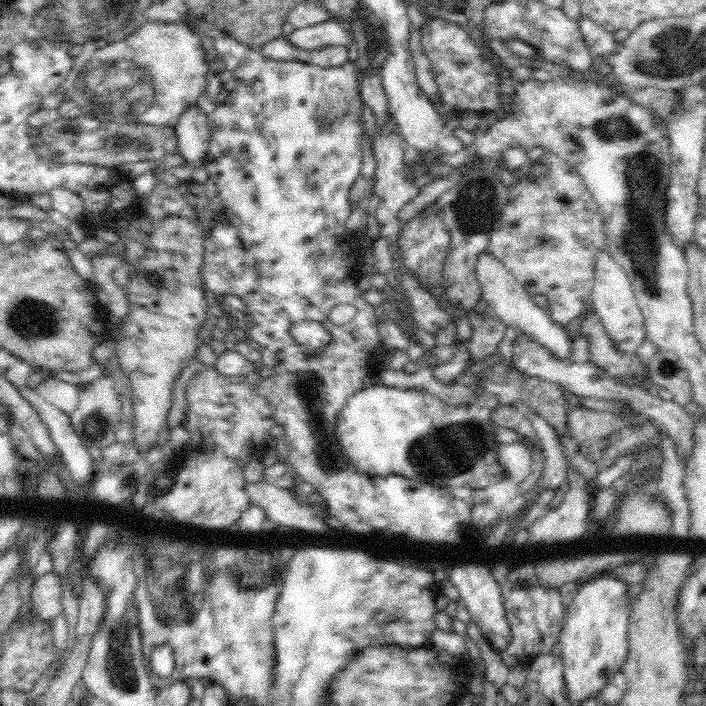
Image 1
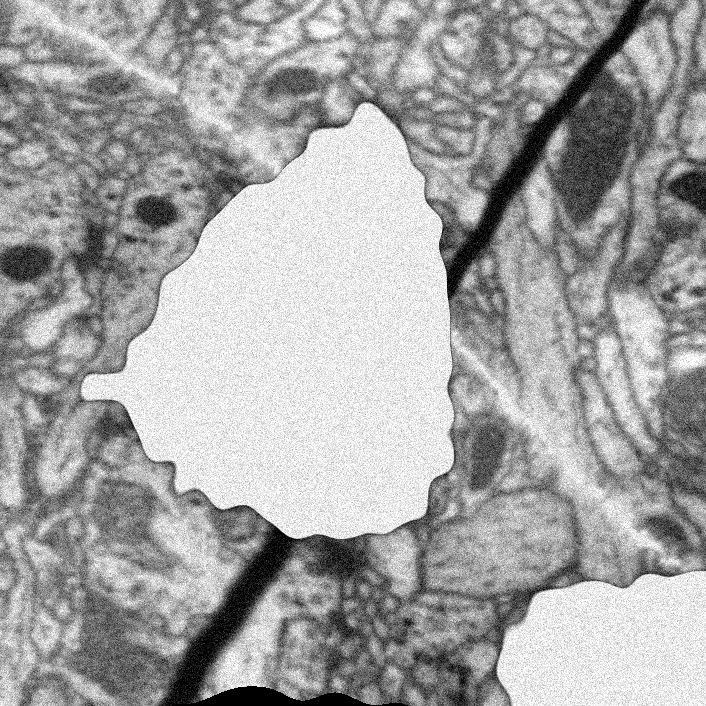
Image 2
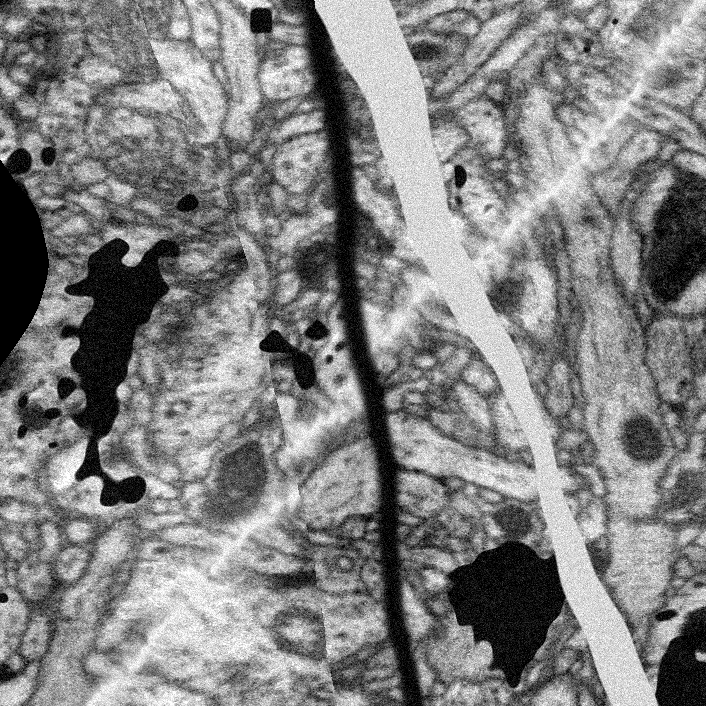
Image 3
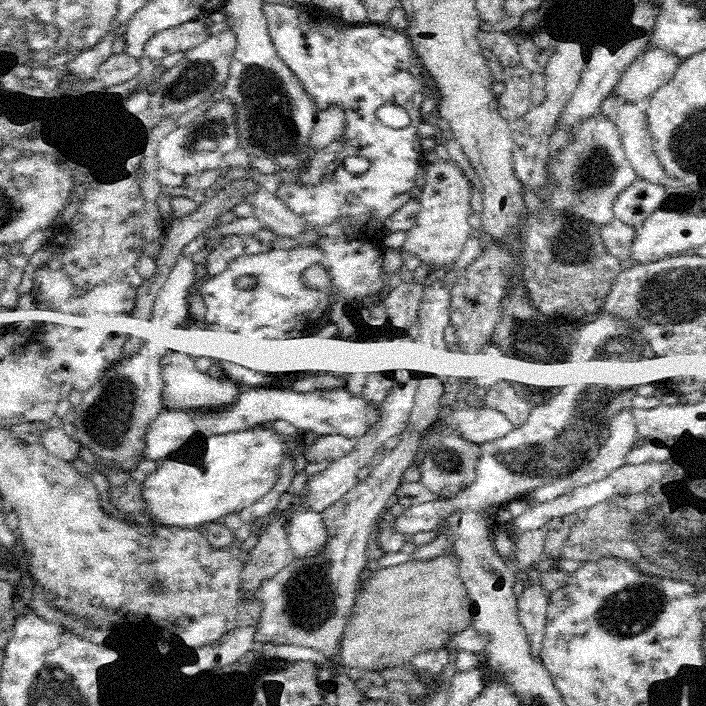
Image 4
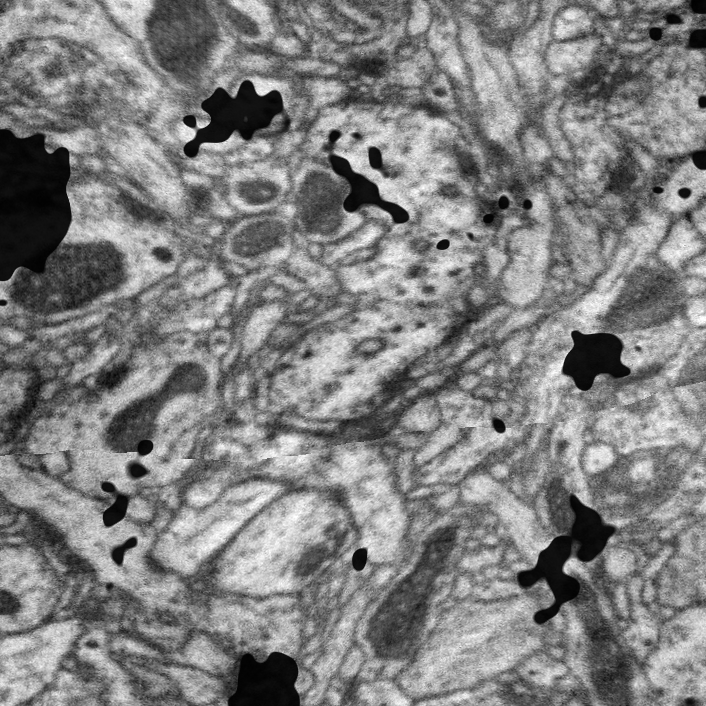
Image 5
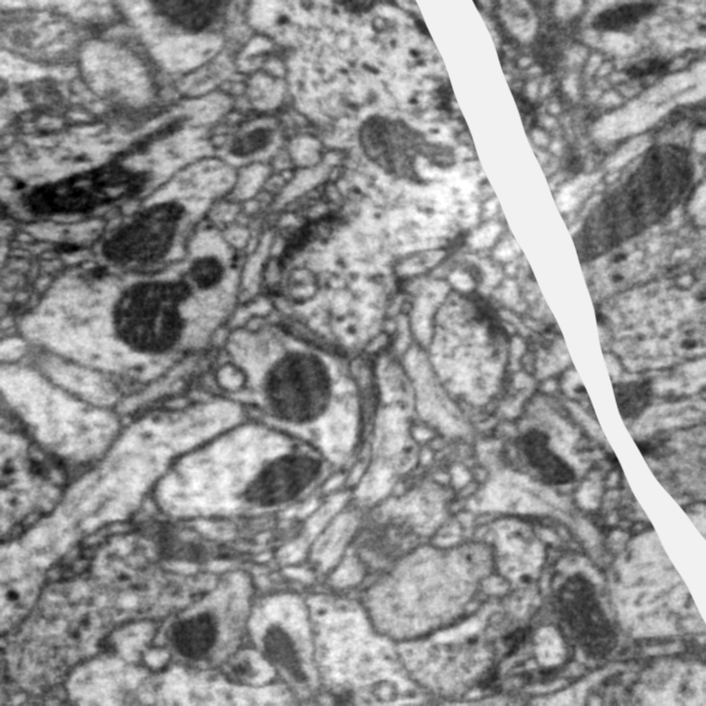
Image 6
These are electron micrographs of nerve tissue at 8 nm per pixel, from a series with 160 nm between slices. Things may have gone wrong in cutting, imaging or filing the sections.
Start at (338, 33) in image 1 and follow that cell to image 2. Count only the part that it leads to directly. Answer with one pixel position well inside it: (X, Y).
(264, 10)

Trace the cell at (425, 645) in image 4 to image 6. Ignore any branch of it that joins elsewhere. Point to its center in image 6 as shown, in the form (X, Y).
(425, 591)

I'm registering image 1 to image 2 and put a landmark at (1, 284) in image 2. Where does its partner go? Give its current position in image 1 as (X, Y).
(11, 354)

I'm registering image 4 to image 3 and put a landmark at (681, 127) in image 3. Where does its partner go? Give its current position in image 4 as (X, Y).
(573, 68)

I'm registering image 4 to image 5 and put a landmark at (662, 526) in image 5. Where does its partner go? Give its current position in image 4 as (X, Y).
(566, 495)

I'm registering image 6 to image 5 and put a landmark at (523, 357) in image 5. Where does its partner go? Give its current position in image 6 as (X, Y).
(506, 281)

